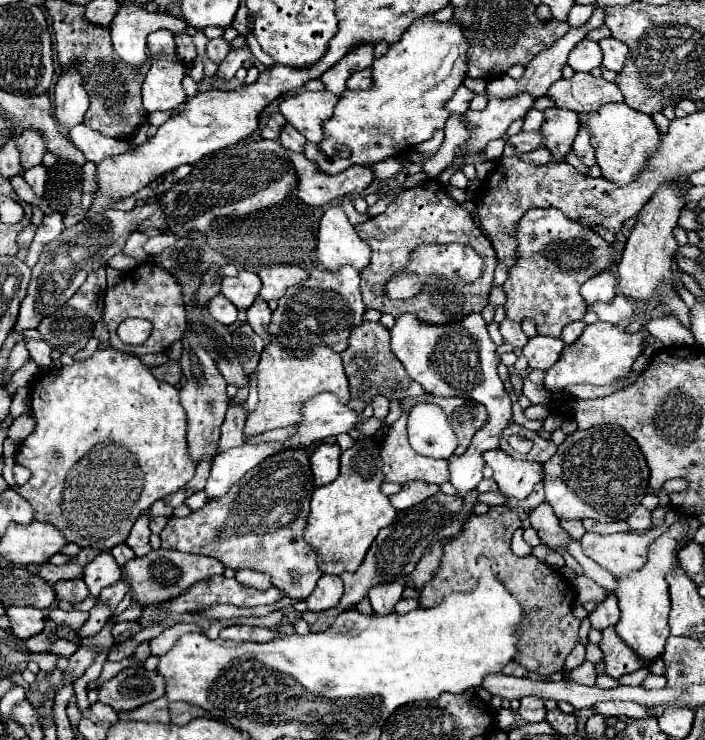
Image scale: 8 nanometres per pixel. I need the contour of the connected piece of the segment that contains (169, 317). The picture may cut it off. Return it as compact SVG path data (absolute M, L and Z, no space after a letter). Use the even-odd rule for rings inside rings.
M140 264L134 272L128 272L116 288L106 292L104 324L110 332L110 342L116 350L136 354L136 356L142 356L142 354L148 354L148 352L162 352L172 342L180 340L182 334L184 334L186 316L184 316L184 302L182 302L182 286L178 286L178 280L168 270L162 270L162 266L158 266L158 264ZM126 318L146 318L146 320L150 320L152 326L154 326L152 328L152 338L148 338L142 346L124 344L118 338L116 328Z

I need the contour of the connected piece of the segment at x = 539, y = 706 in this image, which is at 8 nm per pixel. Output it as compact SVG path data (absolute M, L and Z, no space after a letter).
M526 696L520 700L520 708L518 714L526 720L526 722L542 722L546 716L546 708L544 702L540 698L534 696Z

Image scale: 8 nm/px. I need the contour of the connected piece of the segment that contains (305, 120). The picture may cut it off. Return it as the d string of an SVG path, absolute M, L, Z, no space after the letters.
M328 90L322 92L298 92L282 98L280 114L310 142L322 140L322 124L332 116L332 110L338 102Z

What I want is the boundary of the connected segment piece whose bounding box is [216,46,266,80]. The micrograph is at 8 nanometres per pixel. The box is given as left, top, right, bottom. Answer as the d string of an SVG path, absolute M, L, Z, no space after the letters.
M244 46L244 48L240 48L240 50L232 50L232 52L220 62L216 74L218 74L222 80L232 80L234 74L236 74L236 70L246 61L251 61L259 69L260 73L266 69L263 64L258 62L256 58L250 54L248 46Z

